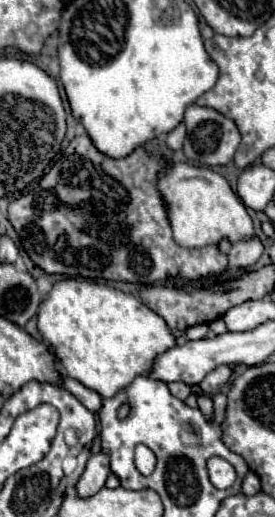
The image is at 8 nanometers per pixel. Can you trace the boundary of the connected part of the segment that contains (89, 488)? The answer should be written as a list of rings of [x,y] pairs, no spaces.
[[[97,452],[89,458],[87,466],[85,466],[85,472],[81,474],[79,482],[77,482],[77,494],[87,498],[87,496],[93,496],[97,494],[103,486],[105,486],[105,480],[109,476],[111,468],[109,468],[109,456],[105,452]]]

